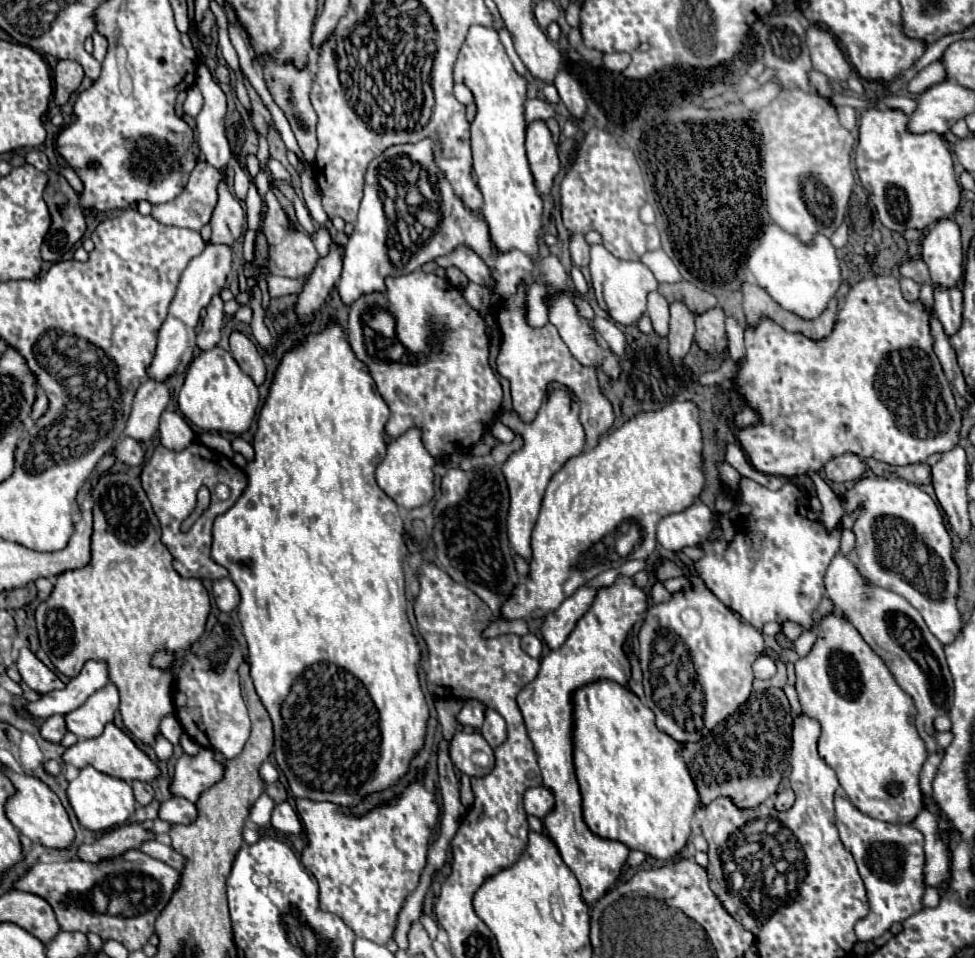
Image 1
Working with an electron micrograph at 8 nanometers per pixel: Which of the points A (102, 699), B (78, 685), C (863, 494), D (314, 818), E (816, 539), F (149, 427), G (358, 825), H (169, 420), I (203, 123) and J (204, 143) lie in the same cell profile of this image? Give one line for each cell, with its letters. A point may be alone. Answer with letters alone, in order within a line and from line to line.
A
B
C
D G
E
F
H
I J

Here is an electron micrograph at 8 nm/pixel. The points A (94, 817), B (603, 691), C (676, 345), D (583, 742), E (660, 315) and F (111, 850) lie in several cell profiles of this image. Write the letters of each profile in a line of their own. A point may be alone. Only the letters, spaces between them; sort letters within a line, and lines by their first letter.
A
B D
C
E
F

